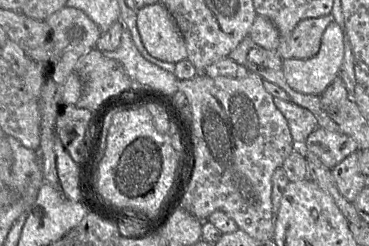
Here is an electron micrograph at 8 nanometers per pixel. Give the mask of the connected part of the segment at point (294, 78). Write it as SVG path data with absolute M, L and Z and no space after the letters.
M333 21L323 34L317 55L309 59L283 59L284 76L295 90L321 96L340 74L344 52L344 31Z

